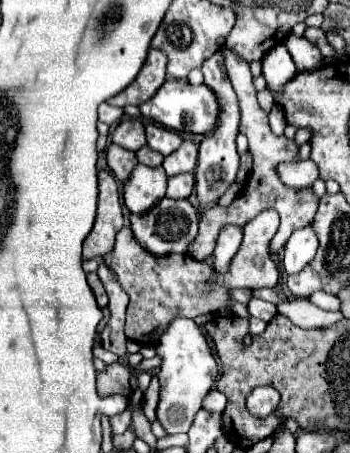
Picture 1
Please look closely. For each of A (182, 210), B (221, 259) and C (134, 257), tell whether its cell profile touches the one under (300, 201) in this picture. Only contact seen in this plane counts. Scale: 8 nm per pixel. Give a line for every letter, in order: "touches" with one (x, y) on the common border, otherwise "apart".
A: touches (196, 234)
B: touches (219, 231)
C: touches (194, 258)

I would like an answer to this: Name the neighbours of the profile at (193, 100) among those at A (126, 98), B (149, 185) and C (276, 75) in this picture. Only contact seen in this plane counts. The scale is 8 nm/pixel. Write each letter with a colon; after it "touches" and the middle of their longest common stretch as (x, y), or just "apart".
A: touches (155, 92)
B: apart
C: apart

